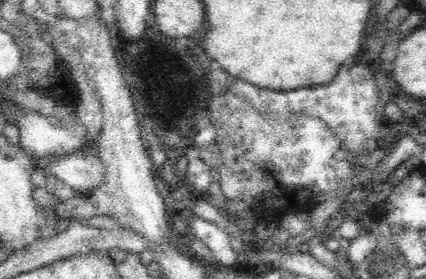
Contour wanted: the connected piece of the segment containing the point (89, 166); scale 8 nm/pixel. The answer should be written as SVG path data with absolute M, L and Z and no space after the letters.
M90 146L62 160L40 162L58 179L58 184L77 192L88 192L106 183L106 164L90 153Z

